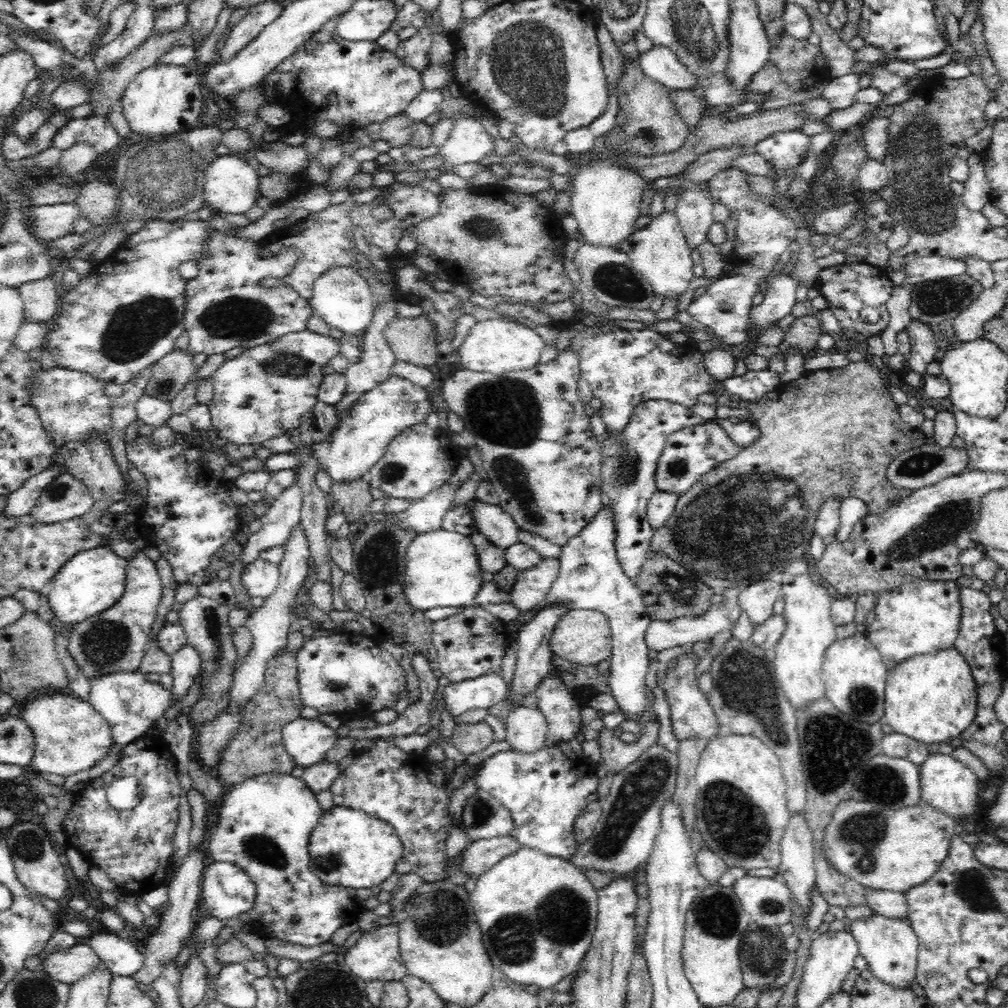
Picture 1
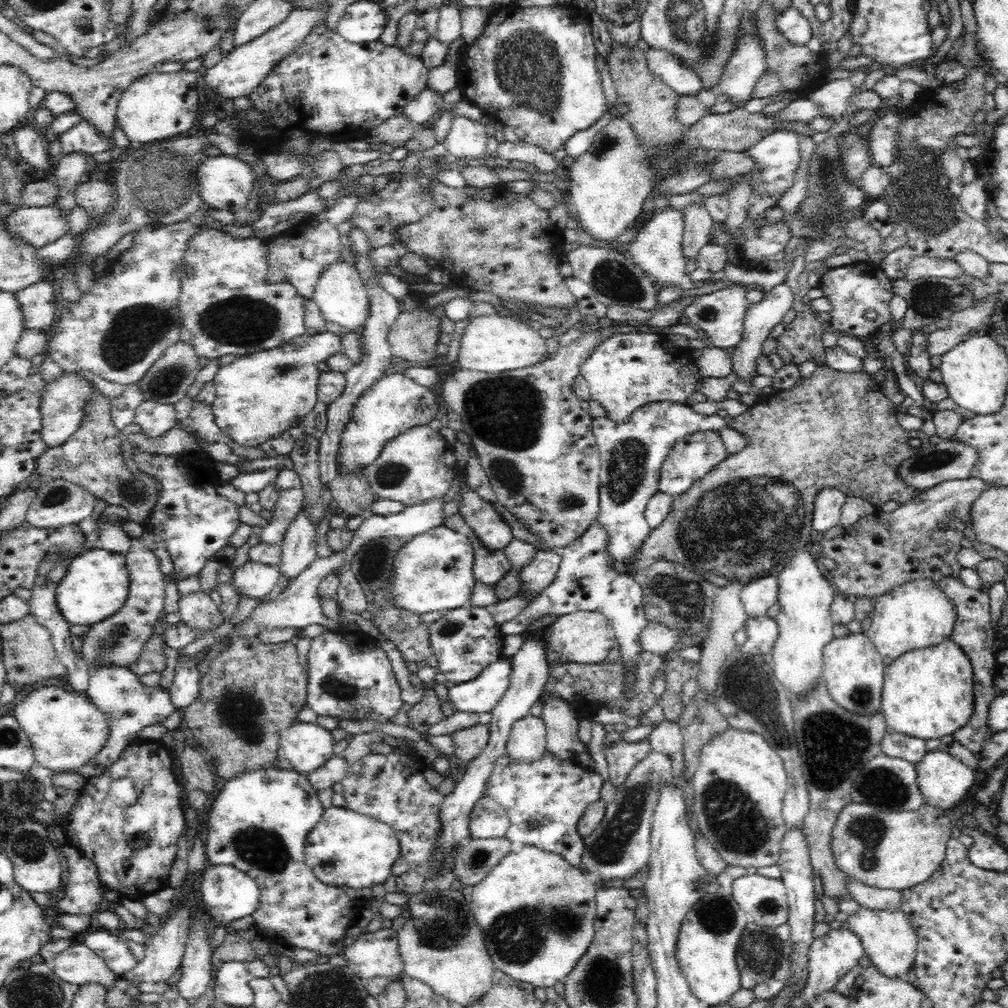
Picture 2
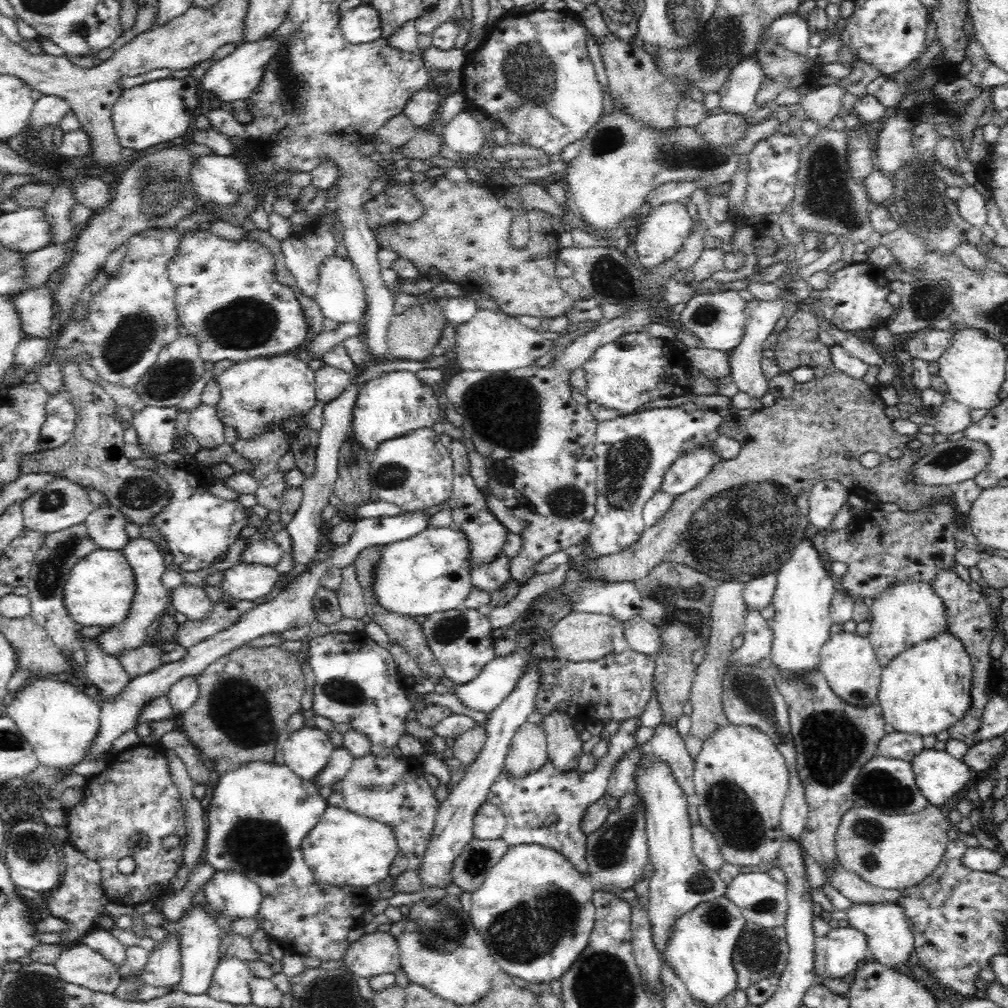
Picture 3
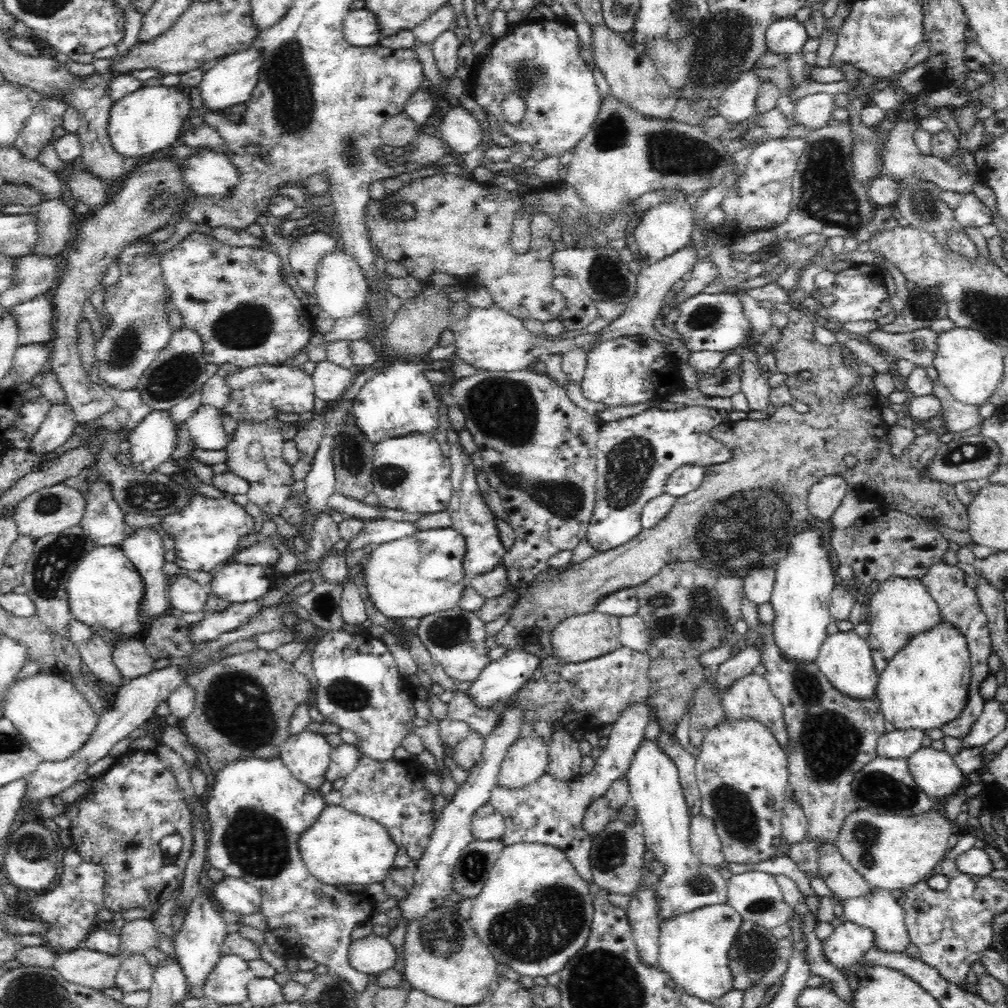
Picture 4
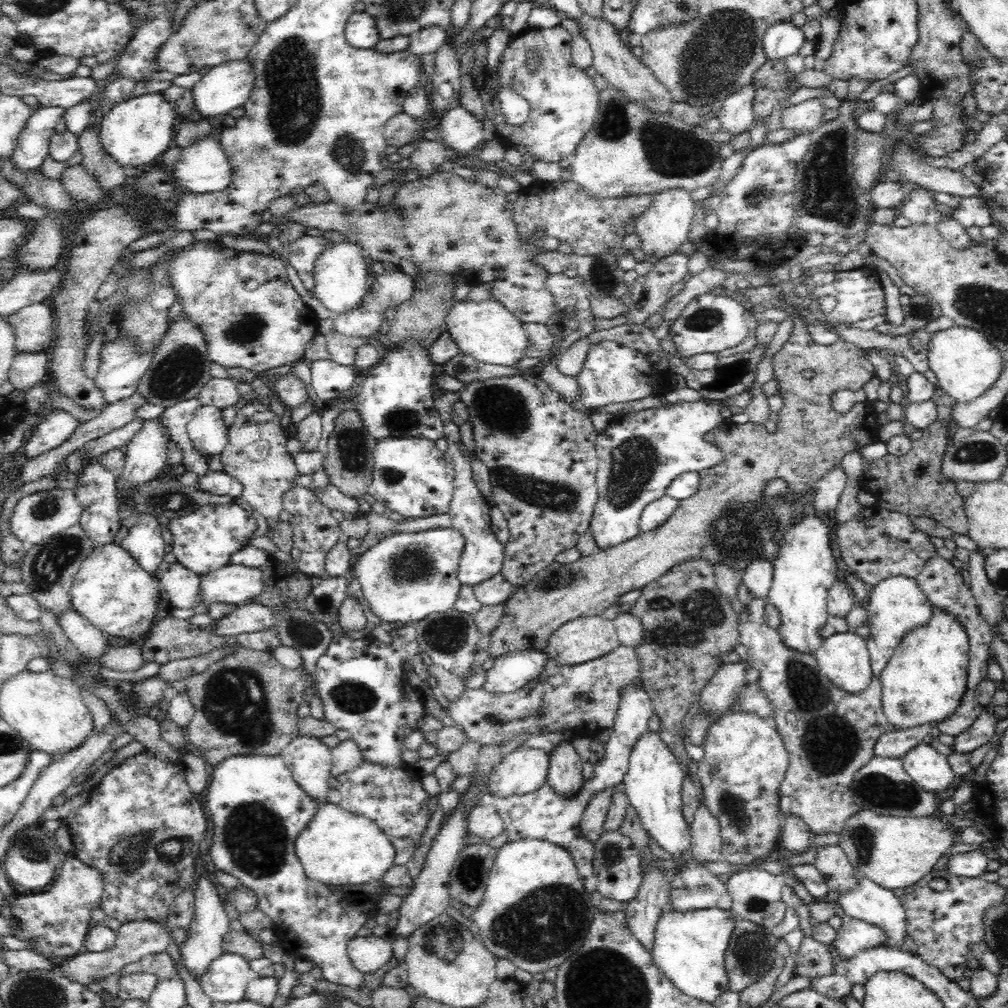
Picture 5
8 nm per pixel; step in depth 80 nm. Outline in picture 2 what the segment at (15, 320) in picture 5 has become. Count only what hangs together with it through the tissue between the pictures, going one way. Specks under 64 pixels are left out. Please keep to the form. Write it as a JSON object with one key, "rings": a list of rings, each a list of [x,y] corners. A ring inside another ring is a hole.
{"rings":[[[44,278],[20,290],[15,296],[22,309],[25,329],[34,329],[50,336],[59,310],[52,282]]]}

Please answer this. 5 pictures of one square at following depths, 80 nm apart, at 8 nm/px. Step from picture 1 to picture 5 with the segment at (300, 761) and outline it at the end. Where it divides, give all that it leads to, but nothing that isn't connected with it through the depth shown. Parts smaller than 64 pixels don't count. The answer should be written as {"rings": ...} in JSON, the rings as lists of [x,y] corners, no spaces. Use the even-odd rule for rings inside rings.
{"rings":[[[299,734],[283,748],[280,755],[304,793],[320,804],[326,802],[333,766],[331,748],[322,739]]]}

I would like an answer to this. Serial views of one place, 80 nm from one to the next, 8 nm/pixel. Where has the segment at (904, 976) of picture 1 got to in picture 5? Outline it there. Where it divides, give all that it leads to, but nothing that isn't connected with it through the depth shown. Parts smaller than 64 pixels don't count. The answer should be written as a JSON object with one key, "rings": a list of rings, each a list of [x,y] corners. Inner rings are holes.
{"rings":[[[854,869],[854,875],[858,879],[856,888],[839,896],[839,904],[844,909],[844,913],[848,917],[857,918],[868,924],[879,926],[888,936],[888,941],[884,945],[900,949],[907,935],[905,909],[900,897],[896,897],[892,890],[882,888],[882,886],[868,880],[859,870]]]}

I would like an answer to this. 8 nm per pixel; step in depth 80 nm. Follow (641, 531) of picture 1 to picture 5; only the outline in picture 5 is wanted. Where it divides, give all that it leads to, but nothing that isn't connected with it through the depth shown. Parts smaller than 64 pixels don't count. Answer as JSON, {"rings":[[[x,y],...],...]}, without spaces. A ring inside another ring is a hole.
{"rings":[[[737,394],[723,401],[668,403],[615,419],[597,437],[598,500],[589,524],[596,546],[607,549],[640,534],[639,518],[645,506],[662,498],[671,482],[684,473],[699,473],[722,462],[724,451],[705,440],[708,432],[724,421],[720,408],[725,402],[746,408],[748,394]]]}

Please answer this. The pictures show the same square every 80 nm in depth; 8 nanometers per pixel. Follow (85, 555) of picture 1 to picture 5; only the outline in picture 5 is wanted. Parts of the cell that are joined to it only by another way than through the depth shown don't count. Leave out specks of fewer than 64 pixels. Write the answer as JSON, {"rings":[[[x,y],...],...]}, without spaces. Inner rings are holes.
{"rings":[[[117,542],[95,547],[82,561],[70,589],[71,607],[107,636],[141,643],[156,622],[160,596],[159,578],[146,572]]]}

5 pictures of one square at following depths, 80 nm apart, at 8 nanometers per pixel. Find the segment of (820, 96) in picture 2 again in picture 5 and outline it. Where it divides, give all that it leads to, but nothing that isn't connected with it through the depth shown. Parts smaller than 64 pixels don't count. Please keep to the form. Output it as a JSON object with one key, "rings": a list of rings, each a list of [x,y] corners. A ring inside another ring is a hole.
{"rings":[[[810,98],[782,109],[782,128],[793,130],[796,135],[810,133],[822,124],[826,107],[821,98]]]}

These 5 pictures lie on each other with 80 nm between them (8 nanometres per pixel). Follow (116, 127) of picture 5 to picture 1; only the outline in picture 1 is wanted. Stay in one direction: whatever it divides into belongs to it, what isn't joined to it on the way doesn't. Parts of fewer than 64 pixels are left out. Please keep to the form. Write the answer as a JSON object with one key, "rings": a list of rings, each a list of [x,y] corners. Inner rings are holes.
{"rings":[[[166,61],[138,73],[124,89],[120,106],[130,131],[142,136],[156,137],[190,130],[197,126],[202,114],[202,77],[191,62],[180,66],[168,65]]]}

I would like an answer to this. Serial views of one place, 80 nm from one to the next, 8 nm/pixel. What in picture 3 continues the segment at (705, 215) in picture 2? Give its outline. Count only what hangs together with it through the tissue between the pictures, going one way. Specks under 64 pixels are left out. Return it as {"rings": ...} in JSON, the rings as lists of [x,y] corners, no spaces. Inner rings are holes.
{"rings":[[[698,222],[674,258],[654,270],[644,269],[646,276],[642,279],[645,281],[647,290],[645,296],[637,304],[630,306],[624,316],[604,324],[595,324],[593,330],[582,333],[558,352],[558,358],[555,361],[545,366],[534,364],[526,368],[498,373],[461,370],[450,377],[446,383],[444,392],[446,392],[449,404],[454,404],[455,409],[463,416],[464,438],[472,440],[476,450],[483,456],[489,490],[504,501],[506,507],[512,510],[516,518],[524,521],[524,530],[520,534],[522,550],[508,560],[514,581],[523,585],[534,576],[534,566],[544,557],[558,551],[570,551],[580,544],[581,540],[589,535],[592,518],[596,516],[598,491],[595,442],[598,421],[592,417],[588,406],[582,406],[572,398],[569,381],[572,370],[576,370],[578,366],[584,366],[591,354],[601,346],[614,342],[622,335],[640,332],[644,330],[644,326],[654,321],[650,310],[661,298],[668,278],[674,277],[680,270],[691,269],[693,264],[702,258],[705,233],[708,230],[704,222]]]}

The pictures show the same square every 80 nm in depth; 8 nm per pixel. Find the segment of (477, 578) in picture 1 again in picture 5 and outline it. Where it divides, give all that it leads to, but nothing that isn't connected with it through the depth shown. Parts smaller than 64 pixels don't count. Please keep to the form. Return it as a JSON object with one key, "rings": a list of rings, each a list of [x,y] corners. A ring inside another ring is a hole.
{"rings":[[[438,527],[422,532],[397,532],[384,536],[372,548],[362,552],[353,560],[349,577],[356,577],[360,583],[364,600],[383,625],[402,622],[406,625],[415,624],[429,614],[450,610],[460,594],[463,585],[458,579],[459,560],[464,550],[465,538],[458,530]]]}

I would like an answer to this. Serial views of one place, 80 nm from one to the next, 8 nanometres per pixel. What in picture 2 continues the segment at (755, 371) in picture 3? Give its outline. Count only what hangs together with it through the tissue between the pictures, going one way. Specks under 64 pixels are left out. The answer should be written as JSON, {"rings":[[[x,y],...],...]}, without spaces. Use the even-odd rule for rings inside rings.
{"rings":[[[784,283],[774,286],[770,292],[766,292],[764,298],[757,304],[748,307],[743,327],[742,340],[730,351],[732,357],[732,368],[738,379],[745,379],[758,375],[756,372],[756,359],[761,354],[762,343],[768,338],[772,328],[779,322],[793,306],[794,292]]]}

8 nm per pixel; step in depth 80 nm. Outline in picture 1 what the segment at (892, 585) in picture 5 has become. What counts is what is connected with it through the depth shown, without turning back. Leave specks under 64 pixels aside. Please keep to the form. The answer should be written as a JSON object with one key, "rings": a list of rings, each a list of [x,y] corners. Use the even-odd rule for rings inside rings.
{"rings":[[[920,580],[898,586],[877,595],[874,620],[866,636],[879,650],[889,672],[905,659],[922,654],[937,654],[954,647],[960,627],[962,605],[960,587],[955,580]]]}

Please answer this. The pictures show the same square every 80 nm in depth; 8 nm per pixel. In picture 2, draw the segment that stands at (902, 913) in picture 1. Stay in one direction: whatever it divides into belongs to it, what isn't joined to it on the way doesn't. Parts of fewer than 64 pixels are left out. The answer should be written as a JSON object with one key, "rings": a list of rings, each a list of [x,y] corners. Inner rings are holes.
{"rings":[[[848,878],[848,891],[852,898],[869,910],[897,912],[902,909],[902,891],[886,890],[868,886],[853,878]]]}

